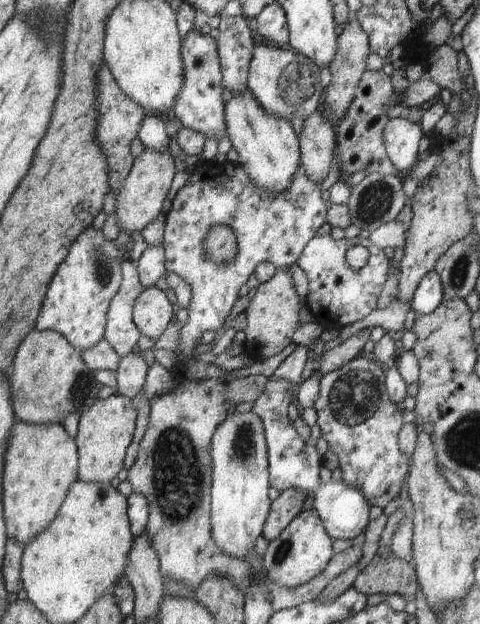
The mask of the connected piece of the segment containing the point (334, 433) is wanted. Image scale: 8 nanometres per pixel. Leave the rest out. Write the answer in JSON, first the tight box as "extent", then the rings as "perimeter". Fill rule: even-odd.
{"extent":[314,356,411,509],"perimeter":[[[357,356],[341,368],[324,374],[314,407],[318,414],[316,424],[329,450],[337,457],[342,480],[360,490],[370,507],[383,509],[400,496],[411,460],[398,445],[403,415],[391,402],[386,391],[386,376],[379,363]]]}

